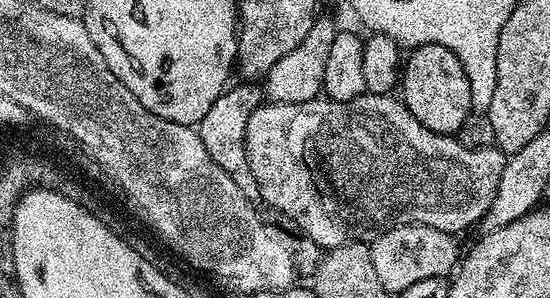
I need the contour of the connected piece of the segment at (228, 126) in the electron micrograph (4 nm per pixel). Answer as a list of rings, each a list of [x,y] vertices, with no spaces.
[[[240,83],[226,87],[221,96],[215,98],[211,110],[207,110],[207,114],[203,114],[199,131],[202,137],[207,138],[211,158],[215,158],[215,162],[219,166],[223,166],[223,170],[227,170],[227,174],[231,174],[235,186],[239,186],[239,190],[243,190],[243,198],[247,198],[257,206],[262,203],[261,191],[259,182],[255,182],[255,174],[251,174],[251,166],[247,162],[245,131],[247,130],[247,118],[251,118],[251,114],[263,102],[263,92],[256,83]]]

